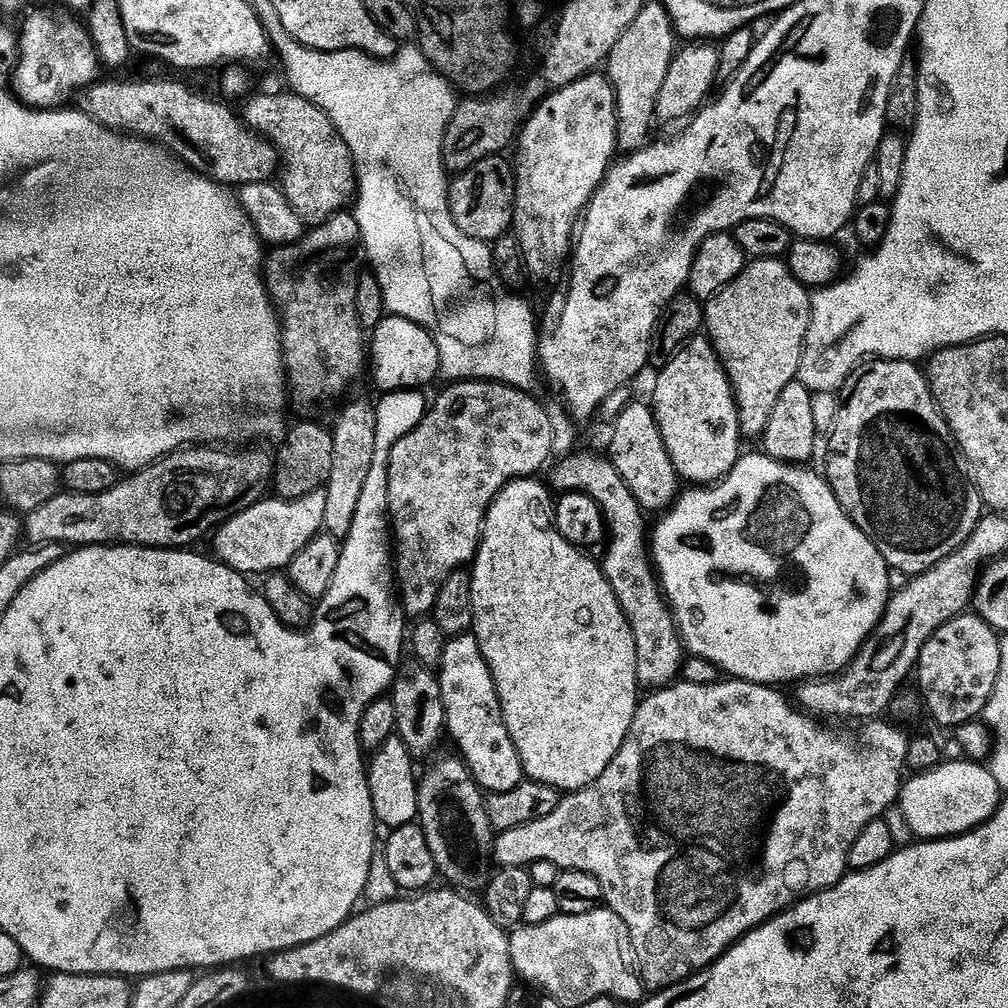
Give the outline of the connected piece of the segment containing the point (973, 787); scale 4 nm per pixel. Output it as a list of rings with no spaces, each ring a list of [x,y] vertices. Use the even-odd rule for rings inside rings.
[[[980,762],[964,764],[941,763],[939,767],[923,774],[913,775],[903,781],[898,807],[909,823],[913,837],[925,841],[943,840],[962,836],[979,828],[996,813],[1002,799],[998,782]]]

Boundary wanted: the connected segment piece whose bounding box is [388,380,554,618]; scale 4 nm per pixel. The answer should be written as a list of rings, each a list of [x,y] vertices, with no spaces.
[[[461,380],[447,385],[448,389],[437,400],[431,401],[430,407],[424,413],[422,422],[410,430],[390,450],[388,463],[388,518],[390,532],[394,537],[394,580],[398,585],[398,600],[402,605],[402,612],[408,618],[424,618],[431,613],[438,602],[438,590],[442,590],[442,582],[450,578],[459,568],[471,565],[476,558],[476,551],[480,549],[480,538],[484,535],[484,519],[492,499],[503,490],[512,480],[523,480],[537,475],[536,472],[551,456],[554,456],[552,446],[552,419],[548,416],[548,408],[535,400],[535,395],[522,391],[521,388],[512,388],[509,384],[497,384],[491,380]]]

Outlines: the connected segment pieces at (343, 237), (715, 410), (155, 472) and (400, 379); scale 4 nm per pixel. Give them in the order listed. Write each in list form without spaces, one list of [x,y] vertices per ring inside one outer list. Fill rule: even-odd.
[[[345,210],[336,213],[322,224],[315,225],[311,230],[305,231],[304,238],[293,244],[281,244],[273,247],[267,253],[262,269],[264,284],[268,288],[268,294],[272,297],[272,303],[280,317],[280,341],[284,347],[284,370],[286,373],[286,388],[290,393],[290,400],[300,408],[312,408],[316,400],[328,400],[331,396],[340,396],[360,376],[360,367],[366,364],[366,332],[361,327],[358,310],[355,308],[355,290],[357,279],[362,272],[360,267],[360,256],[362,260],[362,241],[360,239],[360,227],[355,215]]]
[[[700,334],[693,336],[666,367],[659,369],[657,376],[660,377],[656,380],[650,407],[681,481],[692,486],[708,486],[727,476],[733,457],[716,459],[720,452],[732,452],[736,443],[741,443],[740,419],[732,383],[724,373],[711,340]]]
[[[185,446],[178,452],[163,456],[142,469],[125,475],[110,490],[102,494],[69,492],[61,490],[50,502],[27,513],[22,520],[22,532],[32,546],[63,544],[87,546],[89,544],[130,544],[141,548],[167,548],[184,550],[195,540],[204,536],[204,531],[215,529],[229,516],[244,511],[269,491],[274,480],[274,456],[263,452],[260,446],[244,446],[241,452],[231,452],[228,446]]]
[[[387,315],[373,329],[370,338],[370,368],[371,364],[374,382],[381,393],[395,392],[402,388],[419,389],[434,378],[437,379],[440,351],[436,340],[424,327],[401,316]]]

